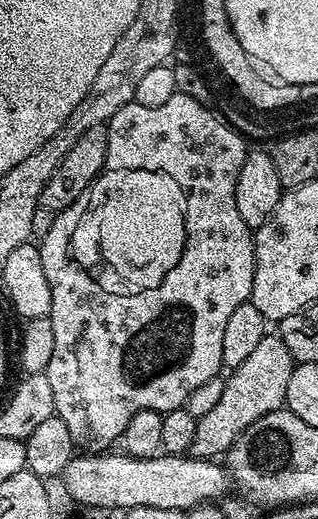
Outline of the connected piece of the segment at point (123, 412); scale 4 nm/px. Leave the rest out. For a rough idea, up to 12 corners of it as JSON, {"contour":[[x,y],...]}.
{"contour":[[193,94],[106,123],[40,241],[75,448],[219,378],[247,140]]}

